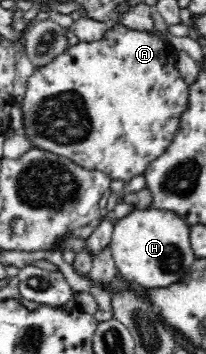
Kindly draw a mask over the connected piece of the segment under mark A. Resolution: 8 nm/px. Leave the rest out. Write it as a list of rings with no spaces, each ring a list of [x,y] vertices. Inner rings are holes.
[[[116,23],[104,34],[102,39],[91,42],[79,41],[66,49],[62,55],[58,55],[58,58],[54,59],[52,63],[48,63],[46,67],[34,69],[32,77],[28,79],[26,95],[20,101],[24,123],[22,131],[30,138],[31,146],[46,148],[56,155],[66,156],[86,169],[101,171],[112,180],[120,179],[126,182],[133,177],[142,175],[148,169],[150,163],[154,159],[158,159],[162,153],[165,153],[170,143],[174,141],[174,137],[176,137],[177,131],[182,125],[182,113],[186,112],[190,106],[190,84],[182,79],[176,63],[178,63],[178,50],[174,48],[174,45],[170,45],[166,39],[162,39],[156,31],[140,31]]]

